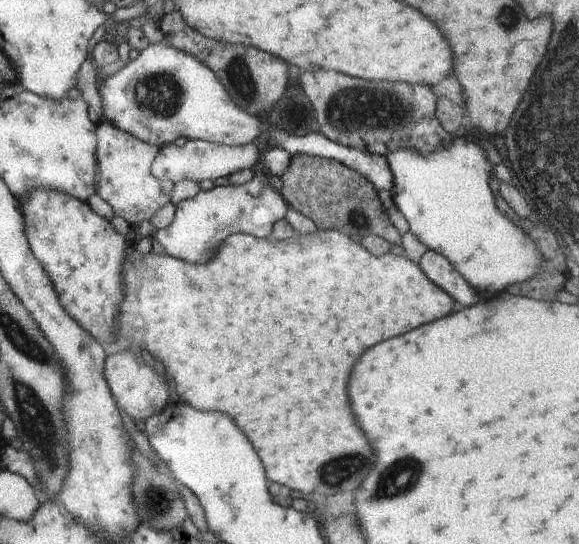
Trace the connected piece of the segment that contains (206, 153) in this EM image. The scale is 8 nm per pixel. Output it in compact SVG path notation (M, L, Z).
M188 139L183 146L175 143L163 146L155 156L151 166L152 174L160 180L170 180L174 183L179 180L193 180L198 183L202 180L216 180L230 176L239 170L255 168L259 164L260 154L253 143L244 146L228 146L220 143L212 144L200 139Z

